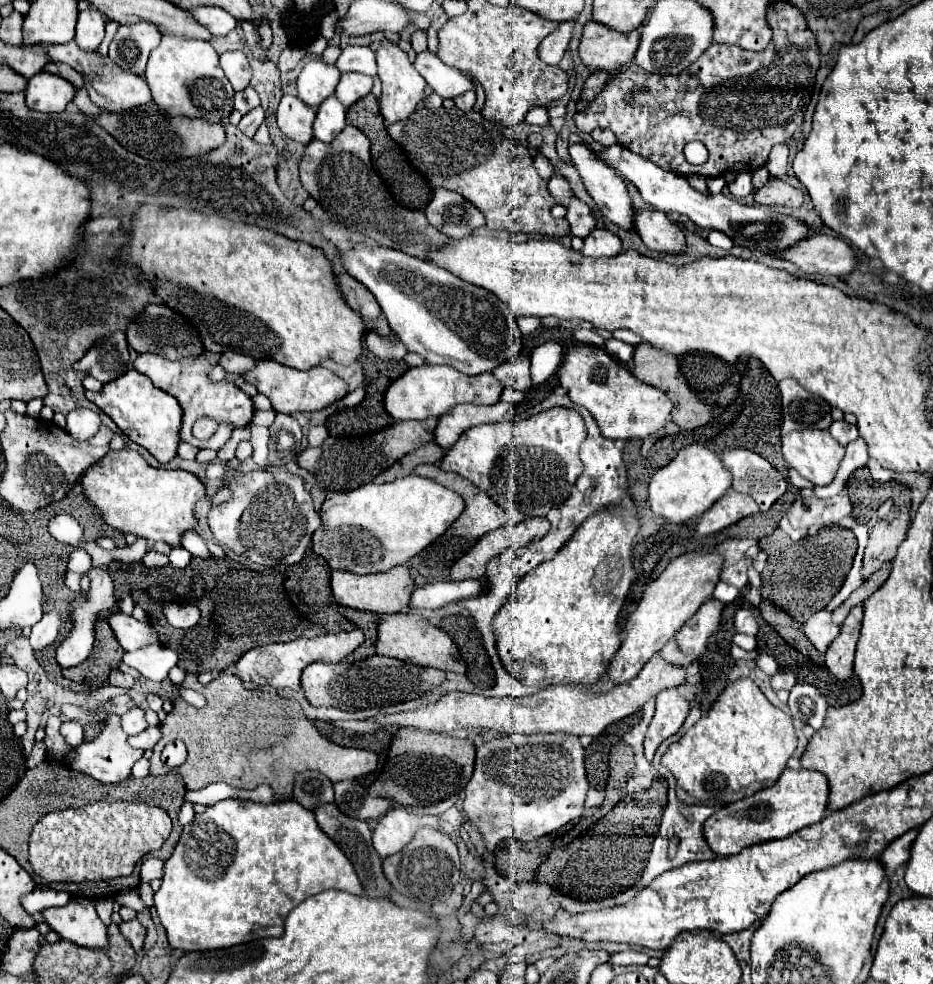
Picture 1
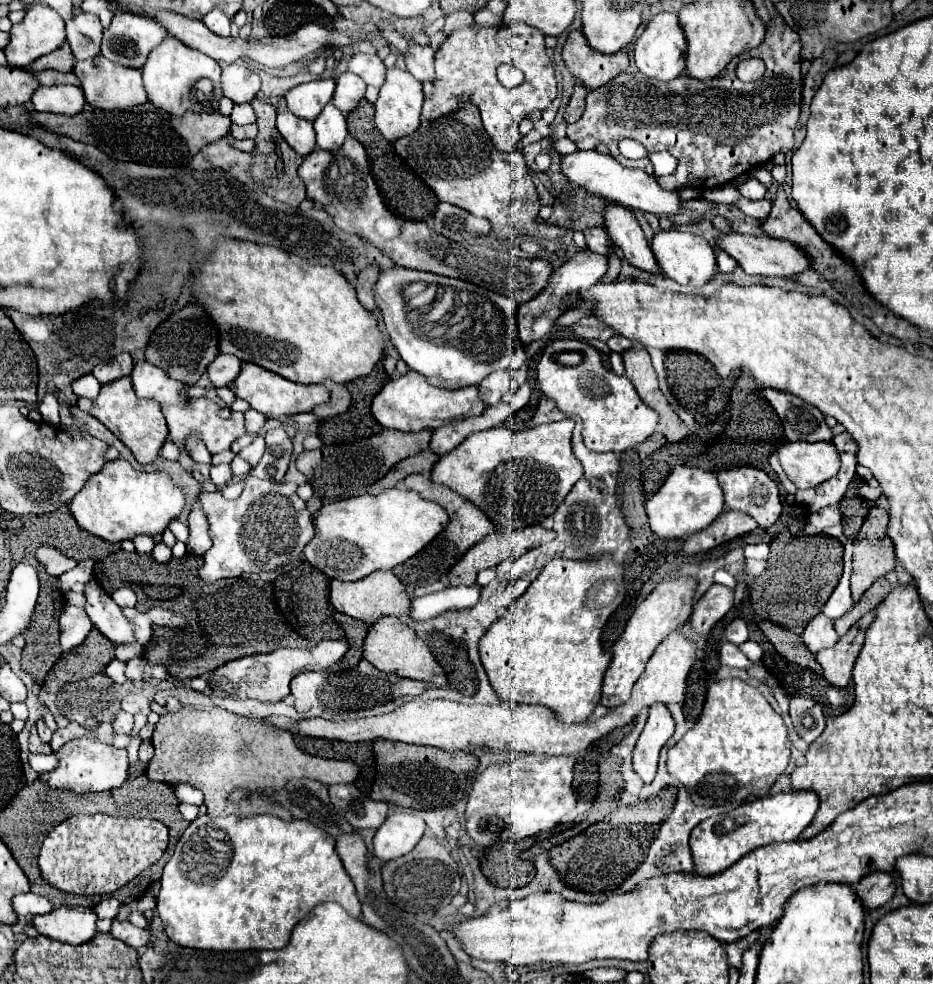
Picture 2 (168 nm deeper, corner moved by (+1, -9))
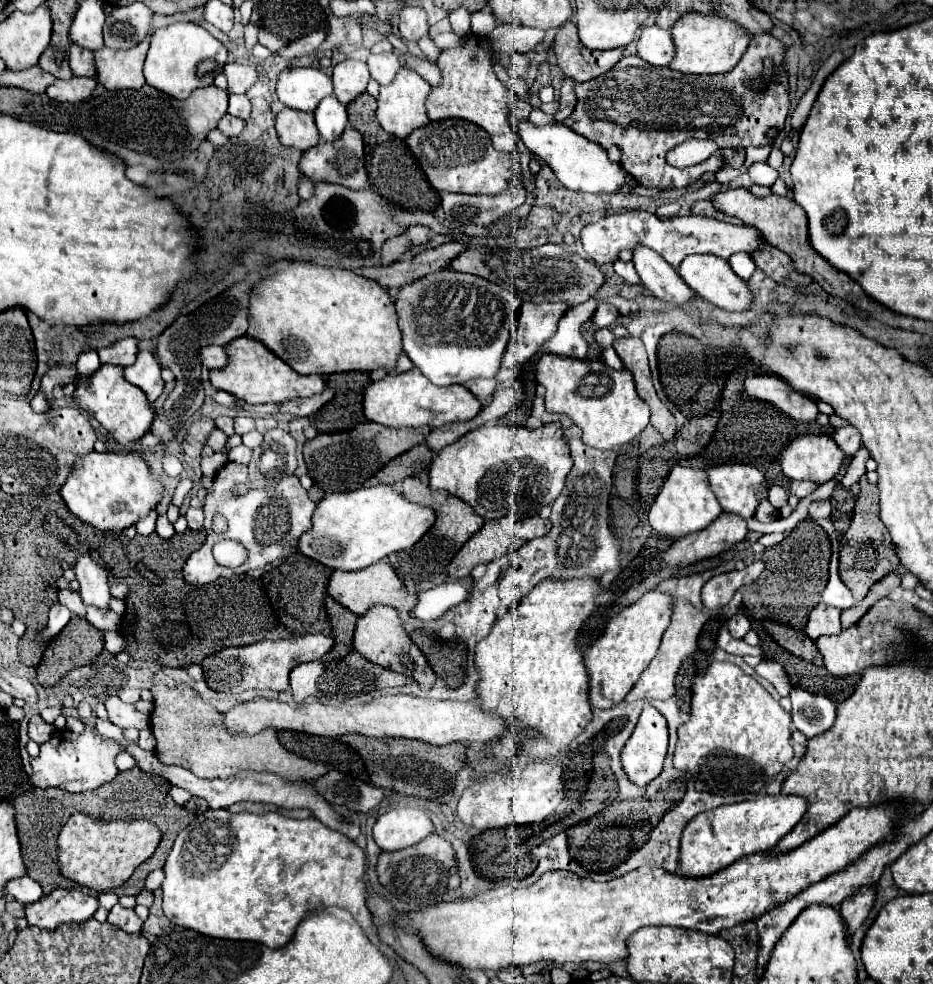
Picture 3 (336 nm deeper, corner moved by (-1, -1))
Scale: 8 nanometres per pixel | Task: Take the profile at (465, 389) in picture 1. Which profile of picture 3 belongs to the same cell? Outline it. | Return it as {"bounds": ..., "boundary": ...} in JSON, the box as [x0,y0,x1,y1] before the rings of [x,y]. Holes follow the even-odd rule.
{"bounds":[364,368,480,428],"boundary":[[[418,368],[404,374],[388,374],[386,378],[372,382],[364,392],[364,416],[370,422],[378,422],[392,428],[402,426],[430,426],[440,428],[450,422],[470,420],[480,412],[478,398],[466,386],[434,386]]]}

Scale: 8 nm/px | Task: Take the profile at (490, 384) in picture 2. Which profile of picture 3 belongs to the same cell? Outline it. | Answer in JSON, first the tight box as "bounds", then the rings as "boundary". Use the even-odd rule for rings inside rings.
{"bounds":[466,378,496,400],"boundary":[[[474,378],[470,382],[466,382],[466,386],[470,388],[470,392],[478,398],[478,400],[484,400],[488,396],[494,394],[496,390],[496,380],[494,378]]]}

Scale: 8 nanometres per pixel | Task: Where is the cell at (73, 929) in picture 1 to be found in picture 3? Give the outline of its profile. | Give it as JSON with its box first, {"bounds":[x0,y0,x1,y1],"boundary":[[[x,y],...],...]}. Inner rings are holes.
{"bounds":[24,888,98,930],"boundary":[[[56,888],[48,896],[42,896],[38,902],[32,902],[24,908],[26,920],[30,926],[54,930],[64,922],[86,922],[98,908],[98,900],[80,892]]]}

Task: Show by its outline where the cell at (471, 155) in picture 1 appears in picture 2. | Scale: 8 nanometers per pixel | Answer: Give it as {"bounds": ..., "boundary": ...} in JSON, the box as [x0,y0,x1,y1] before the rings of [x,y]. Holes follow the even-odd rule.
{"bounds":[394,104,568,240],"boundary":[[[464,104],[456,112],[442,116],[432,122],[422,122],[416,132],[410,136],[402,136],[394,142],[396,152],[408,162],[408,166],[436,192],[438,200],[450,202],[458,208],[468,210],[470,214],[478,218],[486,218],[492,224],[492,234],[500,240],[512,240],[520,236],[532,236],[532,238],[544,238],[544,240],[558,240],[564,238],[568,228],[564,226],[554,226],[554,224],[544,224],[538,222],[538,210],[540,210],[540,194],[532,182],[530,168],[522,152],[500,152],[492,144],[490,136],[486,134],[482,122],[480,122],[480,112],[474,104]]]}

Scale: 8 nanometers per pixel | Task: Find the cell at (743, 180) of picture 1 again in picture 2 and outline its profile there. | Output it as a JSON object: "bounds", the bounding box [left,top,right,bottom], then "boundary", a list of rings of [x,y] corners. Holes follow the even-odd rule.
{"bounds":[738,178,766,200],"boundary":[[[748,178],[746,182],[742,182],[738,190],[740,190],[740,194],[744,198],[750,198],[750,200],[760,200],[766,194],[766,188],[758,180],[754,180],[754,178]]]}

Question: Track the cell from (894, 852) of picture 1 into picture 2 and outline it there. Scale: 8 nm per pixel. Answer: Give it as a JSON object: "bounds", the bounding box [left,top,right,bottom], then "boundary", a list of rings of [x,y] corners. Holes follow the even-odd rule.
{"bounds":[856,872,896,908],"boundary":[[[872,872],[864,876],[864,880],[860,880],[860,884],[856,886],[856,892],[866,908],[876,908],[886,904],[894,896],[894,890],[896,884],[892,872]]]}

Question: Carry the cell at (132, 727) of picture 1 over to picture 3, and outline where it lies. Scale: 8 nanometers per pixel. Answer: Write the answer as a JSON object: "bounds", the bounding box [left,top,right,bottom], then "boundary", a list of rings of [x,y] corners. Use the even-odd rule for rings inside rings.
{"bounds":[104,696,150,730],"boundary":[[[110,696],[104,702],[106,710],[108,710],[108,720],[120,728],[136,728],[136,730],[144,730],[150,726],[150,718],[142,712],[138,712],[132,704],[122,702],[118,696]]]}

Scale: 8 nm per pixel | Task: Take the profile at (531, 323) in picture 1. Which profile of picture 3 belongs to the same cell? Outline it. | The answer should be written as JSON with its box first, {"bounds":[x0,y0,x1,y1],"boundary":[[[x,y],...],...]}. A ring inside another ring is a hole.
{"bounds":[502,302,568,368],"boundary":[[[524,302],[518,314],[518,326],[504,352],[502,366],[516,368],[524,364],[528,358],[532,358],[538,352],[538,348],[556,334],[558,320],[566,310],[568,306],[564,302],[542,306]]]}

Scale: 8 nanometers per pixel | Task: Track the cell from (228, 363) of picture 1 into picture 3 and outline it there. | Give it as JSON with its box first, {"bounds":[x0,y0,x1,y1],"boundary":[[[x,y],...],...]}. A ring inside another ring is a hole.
{"bounds":[200,346,228,368],"boundary":[[[206,346],[202,348],[200,352],[200,360],[206,368],[222,368],[226,362],[228,362],[228,356],[224,352],[224,348],[218,348],[218,346]]]}

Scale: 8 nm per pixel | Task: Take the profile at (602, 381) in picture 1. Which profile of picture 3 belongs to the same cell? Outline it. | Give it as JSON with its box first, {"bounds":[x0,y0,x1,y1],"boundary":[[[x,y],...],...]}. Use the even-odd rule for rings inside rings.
{"bounds":[534,352,650,448],"boundary":[[[546,352],[536,362],[534,376],[546,388],[546,410],[566,414],[582,430],[582,442],[590,448],[618,448],[634,440],[650,422],[650,408],[636,394],[628,370],[612,370],[600,360],[578,360]]]}

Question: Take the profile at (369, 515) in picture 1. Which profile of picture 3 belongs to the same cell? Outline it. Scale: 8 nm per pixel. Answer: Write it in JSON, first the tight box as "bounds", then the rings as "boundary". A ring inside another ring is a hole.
{"bounds":[298,486,436,570],"boundary":[[[394,486],[358,488],[354,492],[338,492],[324,496],[312,516],[312,528],[298,540],[298,548],[308,558],[322,562],[332,570],[362,570],[392,552],[414,546],[422,534],[434,524],[436,514],[408,502]]]}

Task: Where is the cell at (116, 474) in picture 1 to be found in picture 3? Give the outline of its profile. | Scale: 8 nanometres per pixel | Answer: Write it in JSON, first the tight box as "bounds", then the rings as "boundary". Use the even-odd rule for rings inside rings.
{"bounds":[60,452,164,532],"boundary":[[[90,452],[86,456],[78,456],[66,484],[60,488],[62,500],[76,518],[98,530],[112,532],[122,532],[146,518],[148,512],[158,506],[162,494],[164,488],[150,472],[148,464],[138,454],[130,452]]]}

